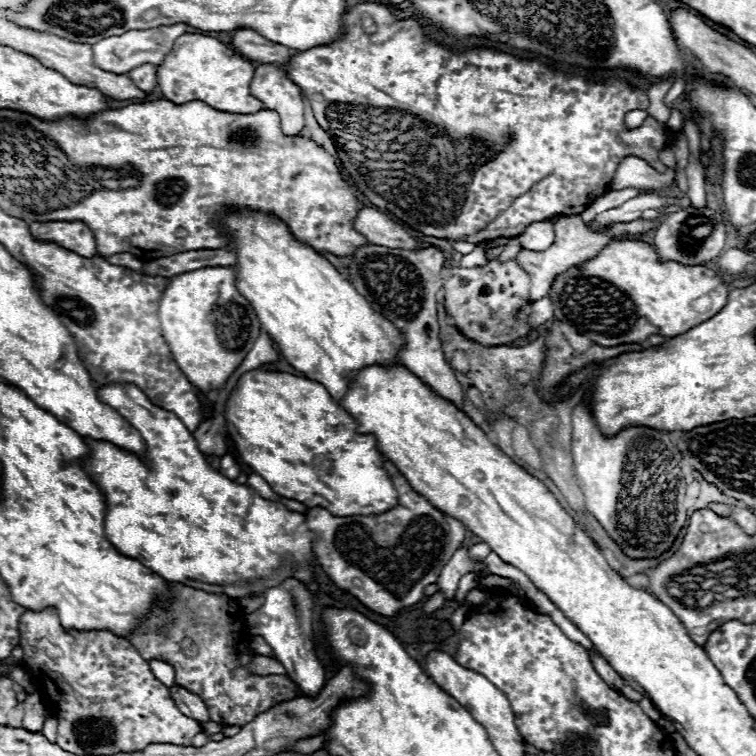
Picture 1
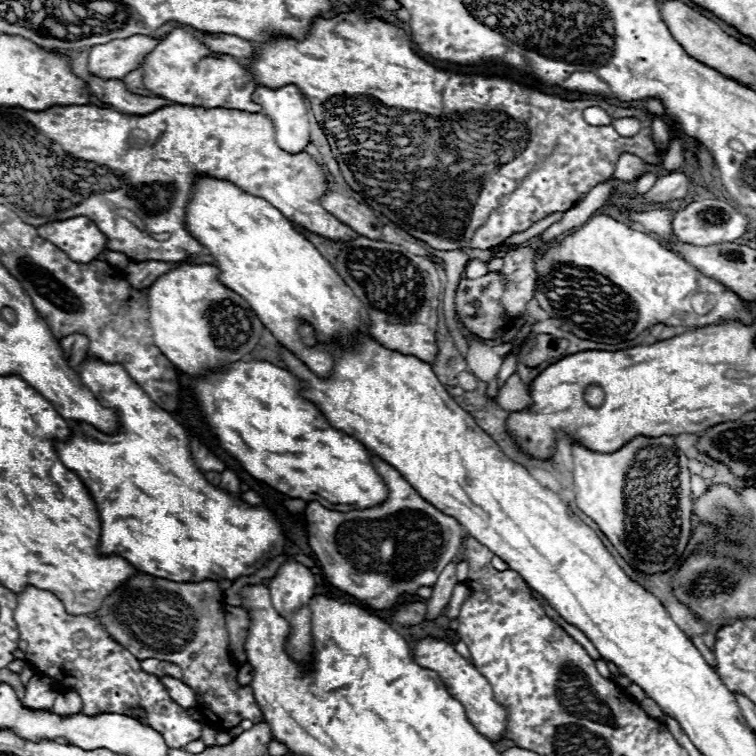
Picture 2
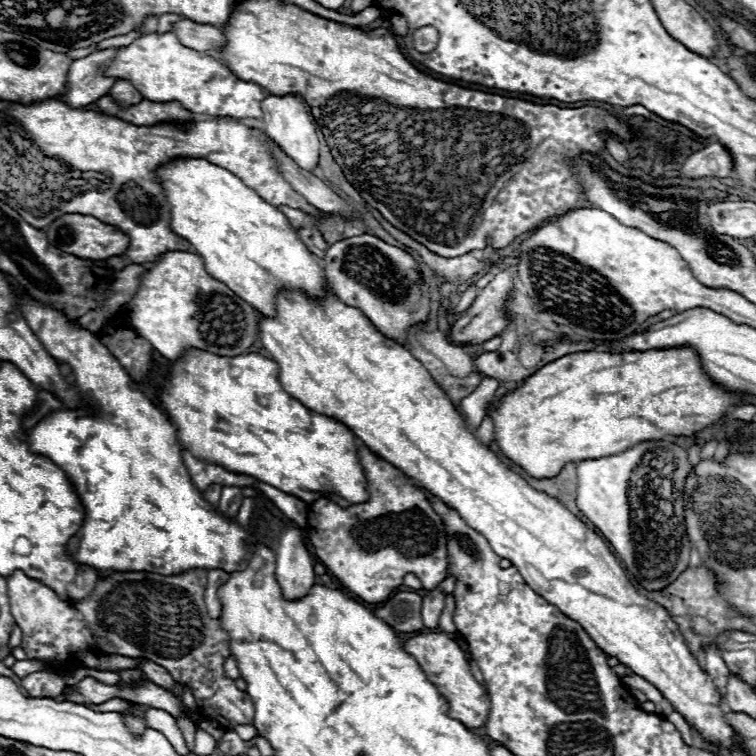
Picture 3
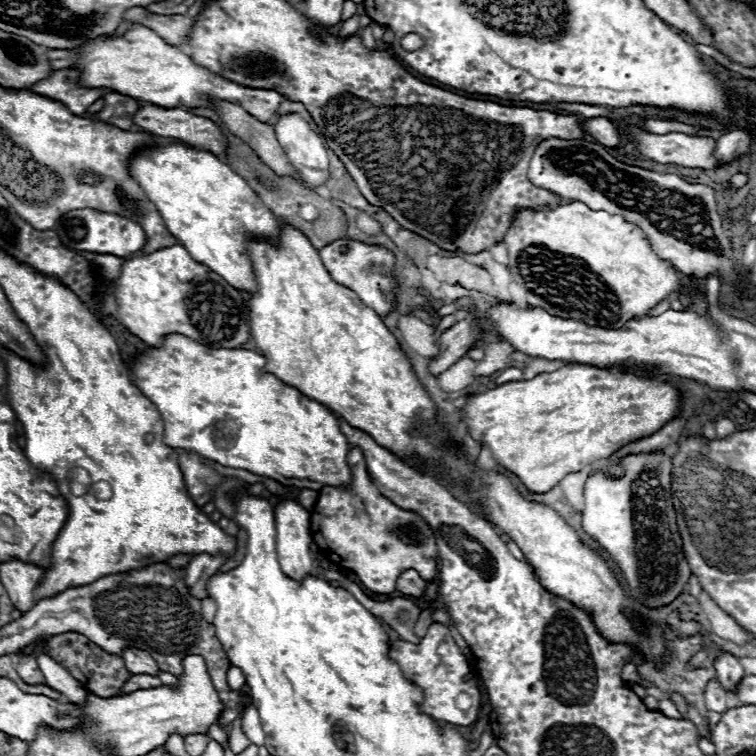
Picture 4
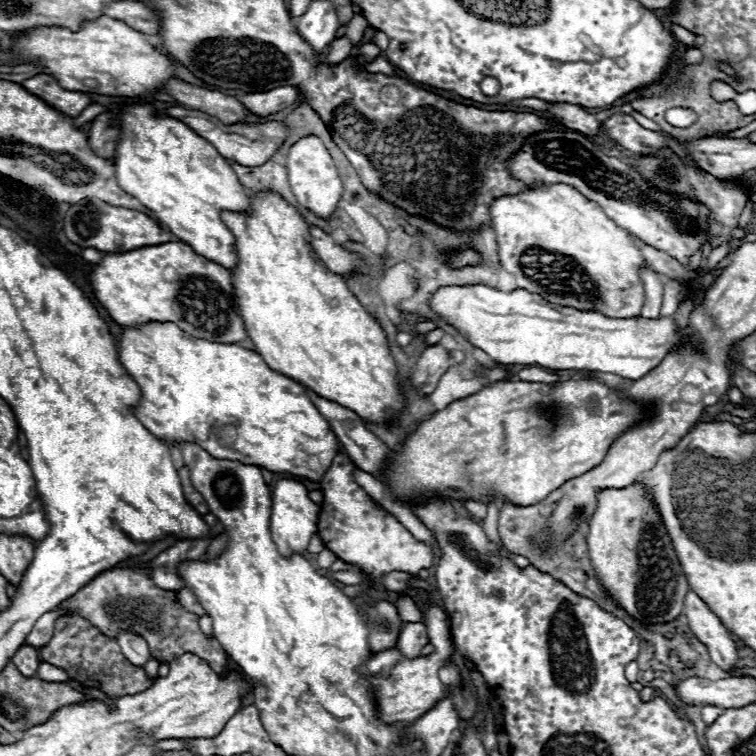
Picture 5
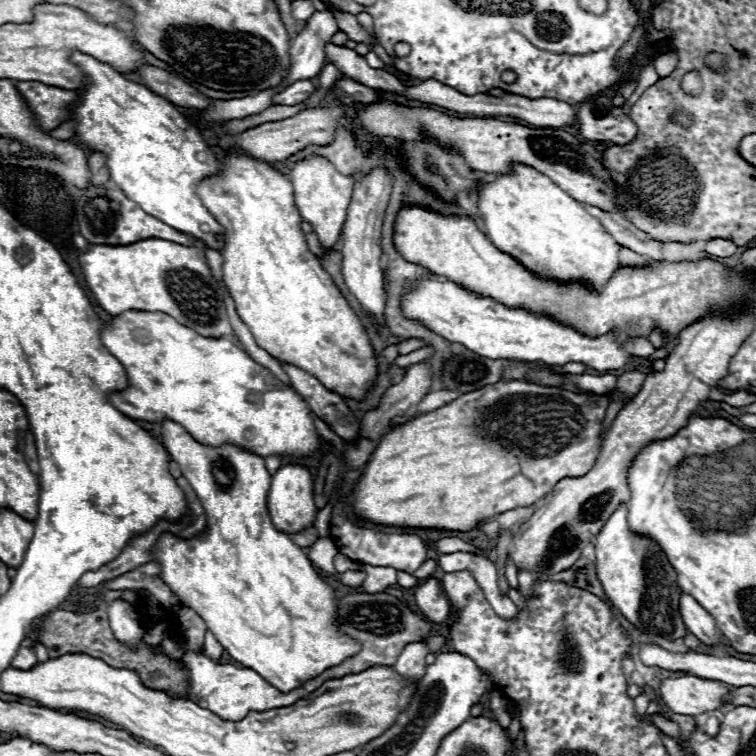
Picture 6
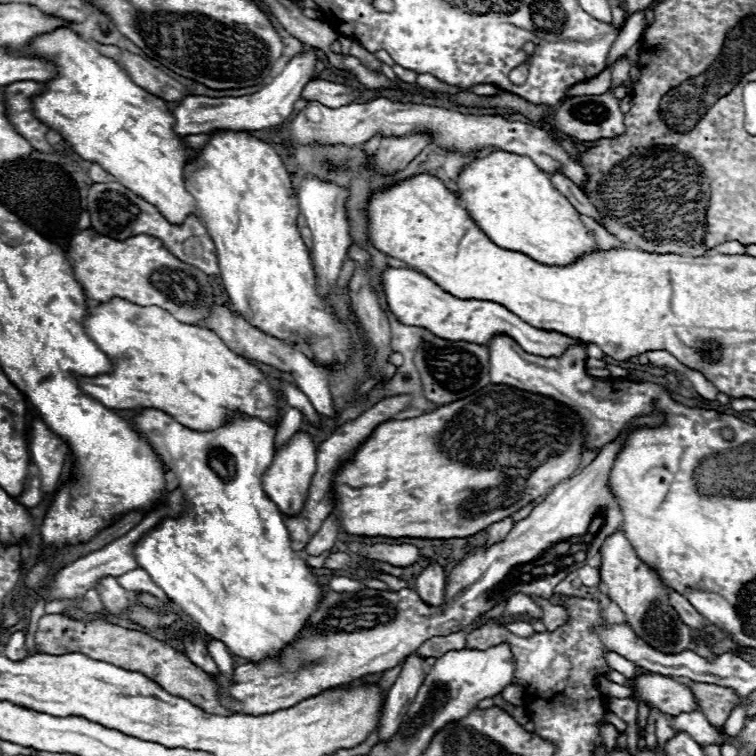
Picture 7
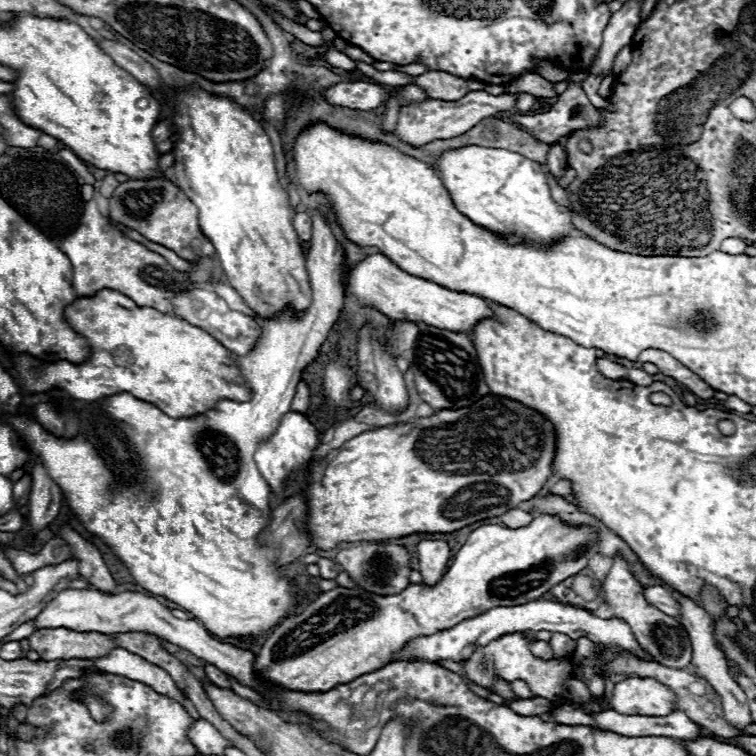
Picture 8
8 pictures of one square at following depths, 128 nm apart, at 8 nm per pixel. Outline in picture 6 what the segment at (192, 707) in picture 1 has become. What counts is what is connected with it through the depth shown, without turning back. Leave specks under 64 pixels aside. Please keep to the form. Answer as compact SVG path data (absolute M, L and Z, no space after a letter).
M114 600L108 606L108 620L110 620L110 628L116 636L116 640L120 644L136 650L136 646L140 644L140 640L144 636L144 628L142 628L142 622L140 622L138 614L134 612L134 608L122 600Z

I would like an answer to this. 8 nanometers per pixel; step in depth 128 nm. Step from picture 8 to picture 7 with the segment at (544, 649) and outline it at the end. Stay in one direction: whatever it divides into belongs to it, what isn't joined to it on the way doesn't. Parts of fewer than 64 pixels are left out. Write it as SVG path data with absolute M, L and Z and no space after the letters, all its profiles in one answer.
M512 620L512 622L506 624L506 628L510 632L514 632L514 634L520 634L520 636L530 636L534 632L534 628L528 622L524 622L524 620Z

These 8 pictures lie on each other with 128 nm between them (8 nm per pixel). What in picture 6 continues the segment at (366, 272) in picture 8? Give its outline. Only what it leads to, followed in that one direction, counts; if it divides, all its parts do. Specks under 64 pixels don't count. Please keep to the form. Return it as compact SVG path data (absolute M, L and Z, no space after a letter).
M444 278L426 280L416 292L406 294L404 314L408 314L408 318L418 318L446 340L464 344L472 352L492 360L542 360L546 364L558 366L566 362L580 362L596 372L618 370L630 362L630 354L624 346L618 344L616 332L590 338L550 316L536 316L524 308L510 308L490 296L478 296L464 286L456 286Z

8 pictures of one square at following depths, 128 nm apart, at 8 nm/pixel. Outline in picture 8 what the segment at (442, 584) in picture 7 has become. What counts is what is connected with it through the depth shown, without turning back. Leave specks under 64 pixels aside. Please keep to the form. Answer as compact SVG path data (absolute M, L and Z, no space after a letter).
M422 540L418 544L418 560L420 560L420 574L426 586L434 586L444 576L446 564L450 558L450 548L442 540Z

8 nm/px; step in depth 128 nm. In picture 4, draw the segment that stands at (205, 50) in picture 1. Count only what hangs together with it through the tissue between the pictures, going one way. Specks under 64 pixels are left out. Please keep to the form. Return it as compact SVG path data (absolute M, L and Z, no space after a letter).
M136 24L118 38L96 38L84 44L80 50L84 50L84 56L74 64L82 66L80 84L88 88L116 90L140 102L150 102L164 108L206 108L208 100L232 102L236 106L242 106L260 122L270 122L282 102L282 96L276 90L246 88L218 74L212 74L208 68L198 66L188 54L184 54L176 46L166 44L154 30L142 24Z

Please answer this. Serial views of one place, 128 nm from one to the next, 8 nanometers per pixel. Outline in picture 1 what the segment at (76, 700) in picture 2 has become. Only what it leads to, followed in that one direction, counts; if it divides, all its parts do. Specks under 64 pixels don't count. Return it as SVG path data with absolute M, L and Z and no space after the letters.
M48 716L48 722L44 722L44 728L42 728L42 736L46 736L46 740L48 742L56 742L56 726L58 726L58 722L56 722L56 718L54 716Z

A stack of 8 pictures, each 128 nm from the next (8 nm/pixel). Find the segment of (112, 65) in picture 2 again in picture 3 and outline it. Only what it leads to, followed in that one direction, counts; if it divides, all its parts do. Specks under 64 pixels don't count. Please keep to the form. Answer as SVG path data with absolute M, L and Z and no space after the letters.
M104 48L74 60L68 68L68 92L58 96L58 100L72 108L82 108L108 94L116 78L104 76L104 72L110 68L118 50L120 48Z

